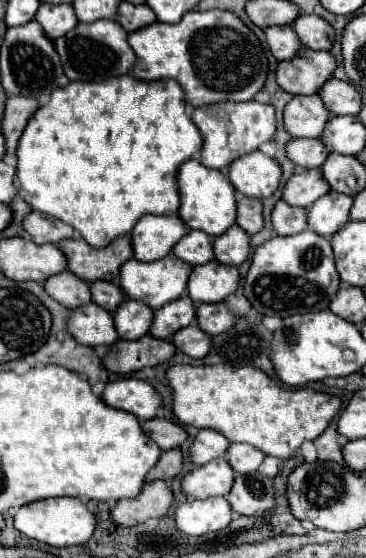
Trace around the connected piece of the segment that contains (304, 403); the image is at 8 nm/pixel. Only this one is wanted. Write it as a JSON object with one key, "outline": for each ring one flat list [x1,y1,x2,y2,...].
{"outline":[[175,365,167,369,173,389,175,417,183,425,215,429,231,443,247,443,265,455,287,459,305,441,317,439,341,409,341,399,313,389,289,389,267,377,263,371,241,365]]}

